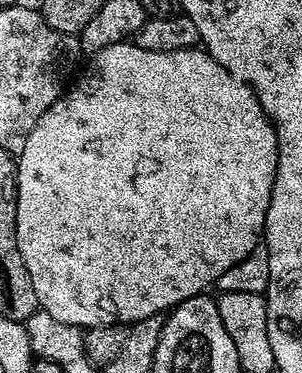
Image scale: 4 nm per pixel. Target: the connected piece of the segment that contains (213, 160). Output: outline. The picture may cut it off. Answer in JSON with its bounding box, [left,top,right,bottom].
[16,41,278,329]

